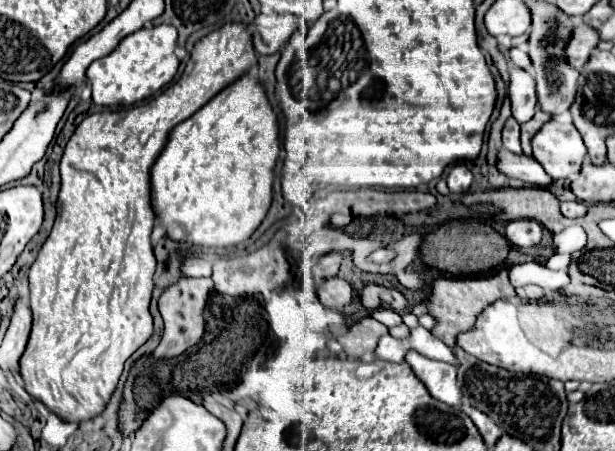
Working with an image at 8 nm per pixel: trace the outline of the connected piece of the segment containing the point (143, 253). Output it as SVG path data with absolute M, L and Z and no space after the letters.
M226 23L194 43L184 73L144 105L86 117L68 139L60 159L60 193L56 221L28 271L32 329L20 357L20 377L28 395L44 403L66 423L84 423L100 415L112 397L126 359L152 335L148 311L156 259L150 245L154 209L150 207L150 169L170 131L206 105L218 91L258 63L252 33L244 23Z

